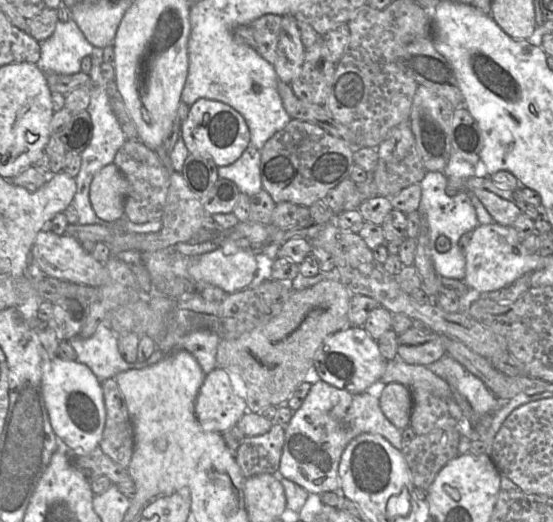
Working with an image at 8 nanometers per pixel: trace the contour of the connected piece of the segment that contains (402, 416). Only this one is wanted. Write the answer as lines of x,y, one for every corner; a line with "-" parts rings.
392,382
375,385
373,391
378,392
379,405
385,417
401,431
410,423
412,397
406,386

